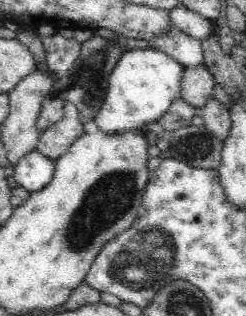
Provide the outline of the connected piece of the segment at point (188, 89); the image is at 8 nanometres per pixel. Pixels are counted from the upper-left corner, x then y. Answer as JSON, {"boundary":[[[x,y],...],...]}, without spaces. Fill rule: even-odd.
{"boundary":[[[207,66],[187,68],[181,82],[180,98],[201,111],[212,96],[216,83]]]}

